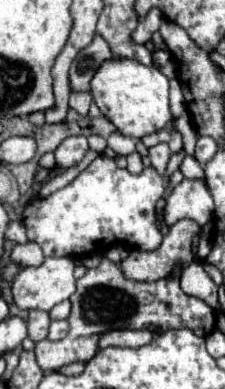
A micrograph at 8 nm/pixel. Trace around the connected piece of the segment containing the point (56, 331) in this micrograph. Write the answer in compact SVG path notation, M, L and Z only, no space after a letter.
M54 320L50 324L50 334L48 334L48 340L60 340L68 334L68 322L66 320Z

